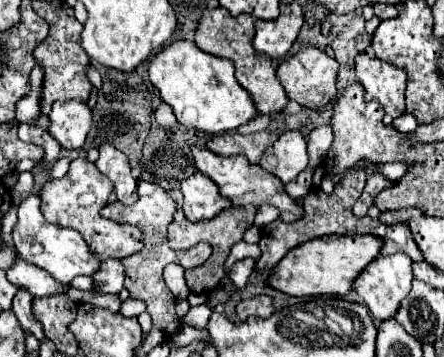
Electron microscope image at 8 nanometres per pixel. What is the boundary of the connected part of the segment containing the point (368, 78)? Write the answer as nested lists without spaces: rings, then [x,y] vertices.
[[[362,53],[356,59],[356,77],[364,85],[368,101],[378,99],[390,117],[404,113],[406,73],[402,69]]]

